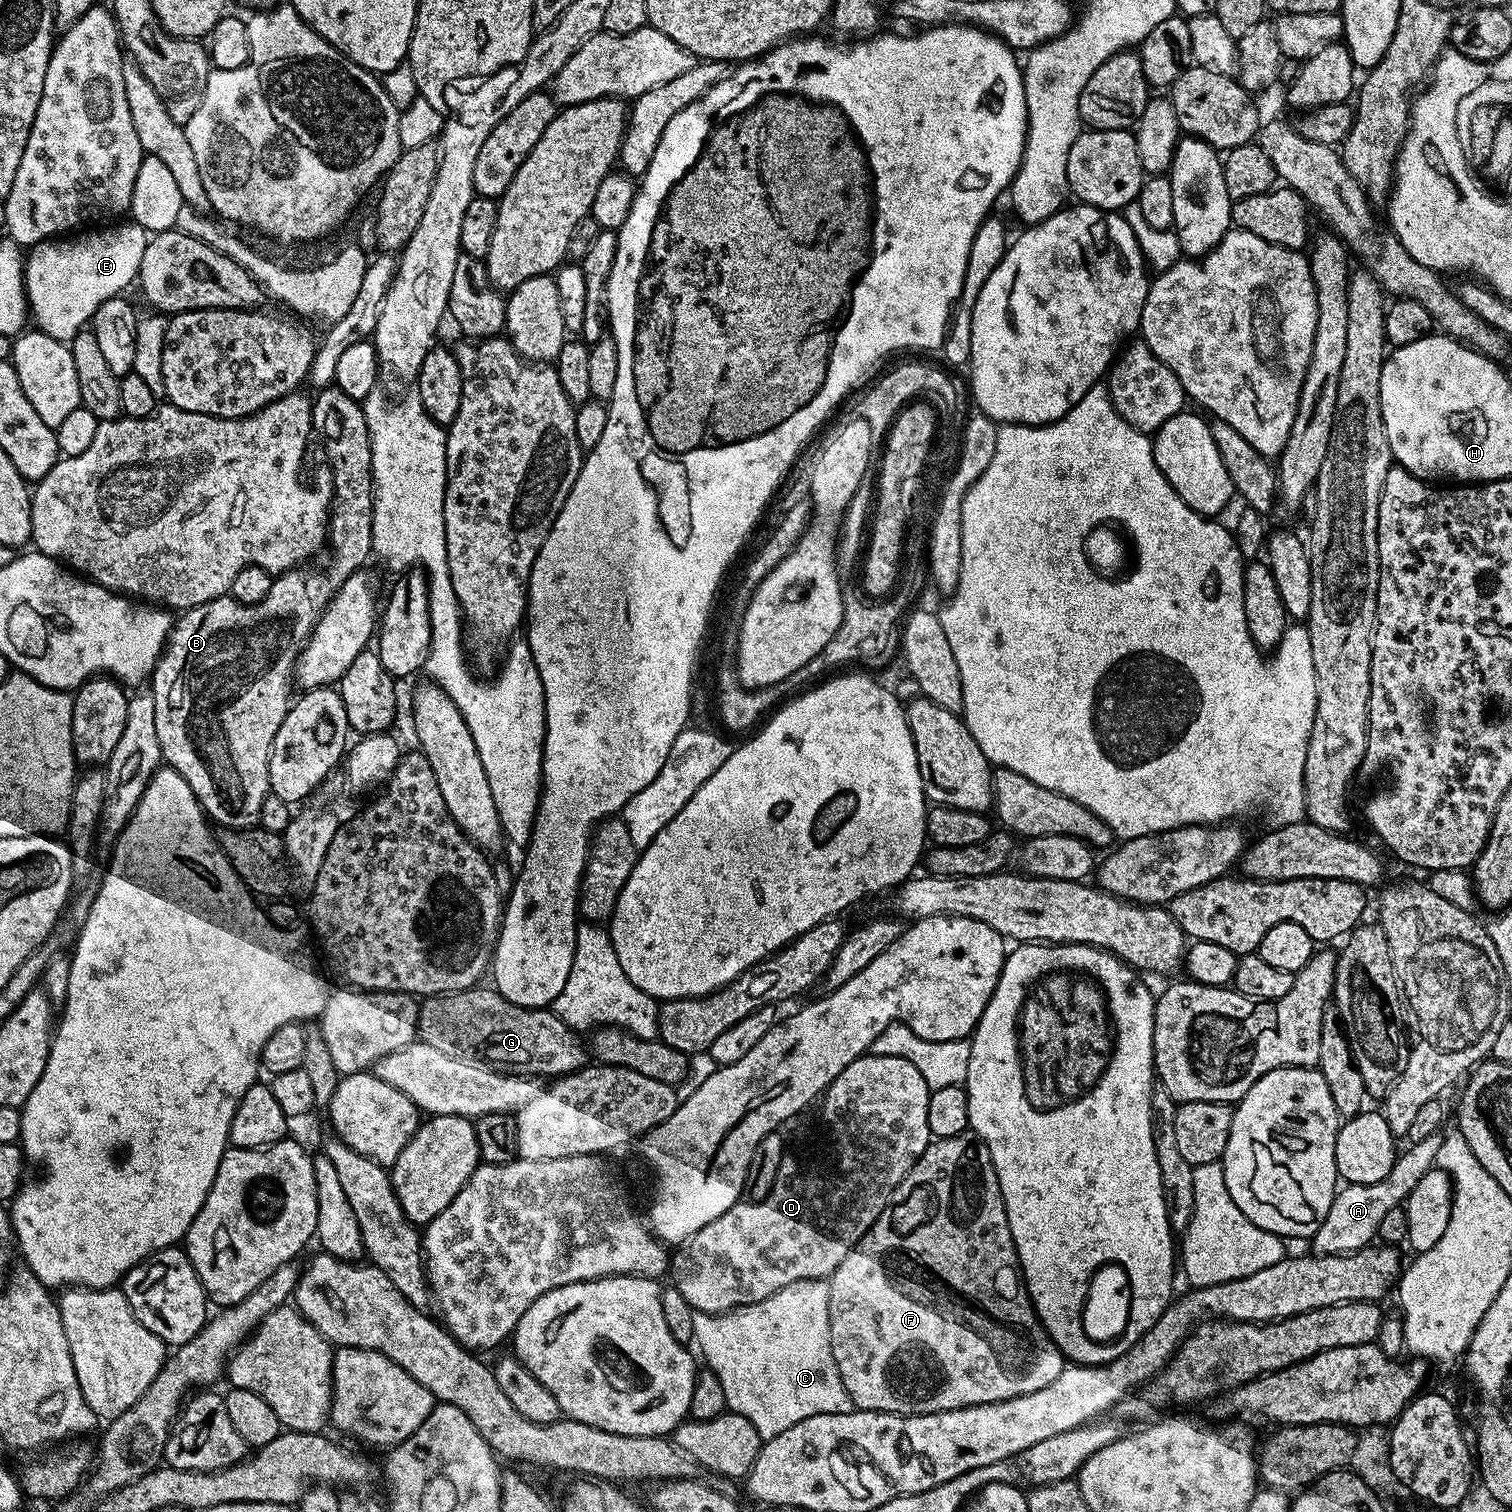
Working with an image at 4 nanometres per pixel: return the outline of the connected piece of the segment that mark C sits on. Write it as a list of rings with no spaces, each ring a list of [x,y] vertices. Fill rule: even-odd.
[[[827,1279],[790,1282],[762,1302],[729,1312],[696,1312],[692,1338],[704,1355],[703,1363],[722,1381],[728,1408],[751,1422],[761,1441],[814,1414],[853,1411],[830,1346]]]

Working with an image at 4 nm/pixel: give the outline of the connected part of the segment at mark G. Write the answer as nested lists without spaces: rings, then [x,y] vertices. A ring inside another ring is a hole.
[[[477,986],[465,992],[449,992],[443,996],[427,997],[420,1004],[418,1039],[426,1042],[426,1046],[434,1046],[442,1050],[442,1054],[450,1054],[459,1060],[471,1060],[494,1068],[498,1072],[507,1072],[510,1076],[526,1076],[529,1078],[559,1078],[570,1072],[578,1072],[590,1060],[590,1052],[579,1040],[577,1029],[566,1026],[548,1008],[523,1008],[500,995],[495,987]]]

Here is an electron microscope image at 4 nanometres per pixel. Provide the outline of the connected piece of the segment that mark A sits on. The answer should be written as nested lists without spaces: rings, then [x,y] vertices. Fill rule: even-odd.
[[[1434,1135],[1417,1144],[1408,1144],[1406,1148],[1408,1152],[1401,1151],[1397,1155],[1390,1174],[1386,1174],[1382,1182],[1345,1183],[1332,1199],[1326,1218],[1310,1237],[1311,1251],[1322,1256],[1347,1256],[1349,1252],[1358,1252],[1362,1248],[1369,1247],[1377,1239],[1382,1218],[1392,1207],[1403,1205],[1414,1190],[1414,1186],[1418,1186],[1418,1182],[1422,1182],[1424,1175],[1437,1167],[1440,1159],[1438,1152],[1440,1142],[1441,1137]]]

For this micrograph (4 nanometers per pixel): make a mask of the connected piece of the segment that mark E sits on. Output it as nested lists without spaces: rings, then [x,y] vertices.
[[[112,222],[107,226],[96,226],[91,230],[80,230],[31,245],[29,252],[32,253],[27,253],[24,261],[24,292],[28,296],[31,319],[36,319],[35,327],[39,331],[50,334],[50,338],[70,342],[91,321],[92,315],[98,306],[102,306],[102,302],[106,302],[106,298],[127,293],[131,284],[133,287],[140,274],[142,254],[146,254],[150,233],[138,223],[120,223],[124,222]]]

